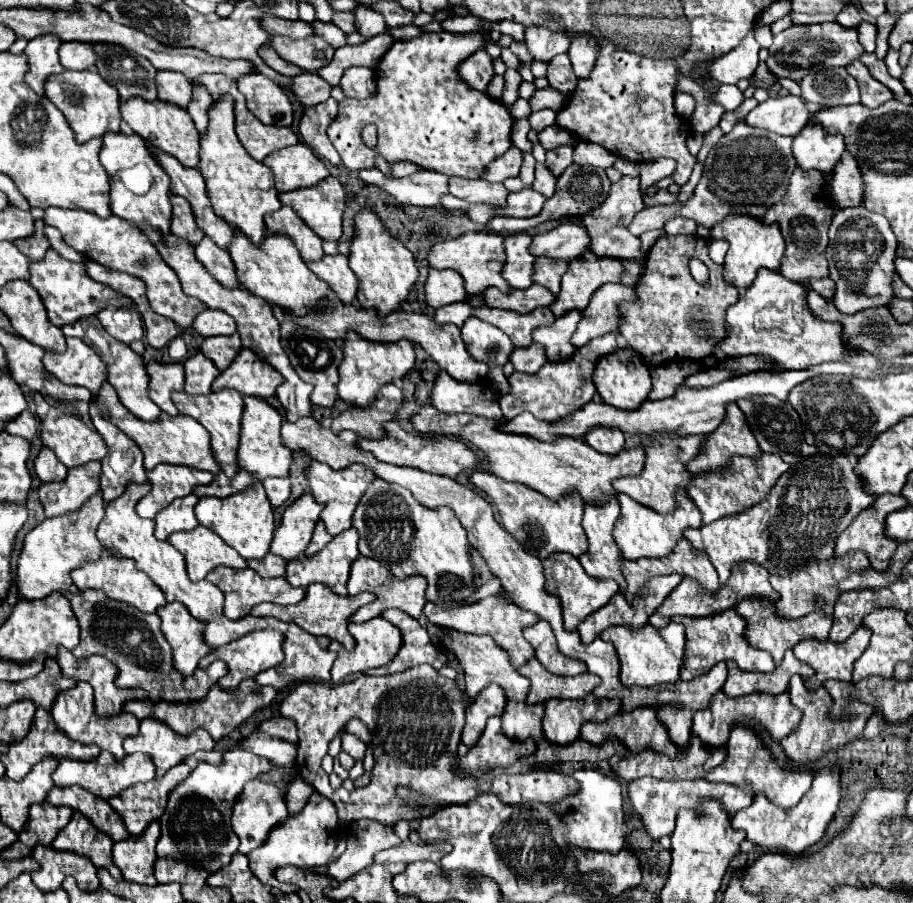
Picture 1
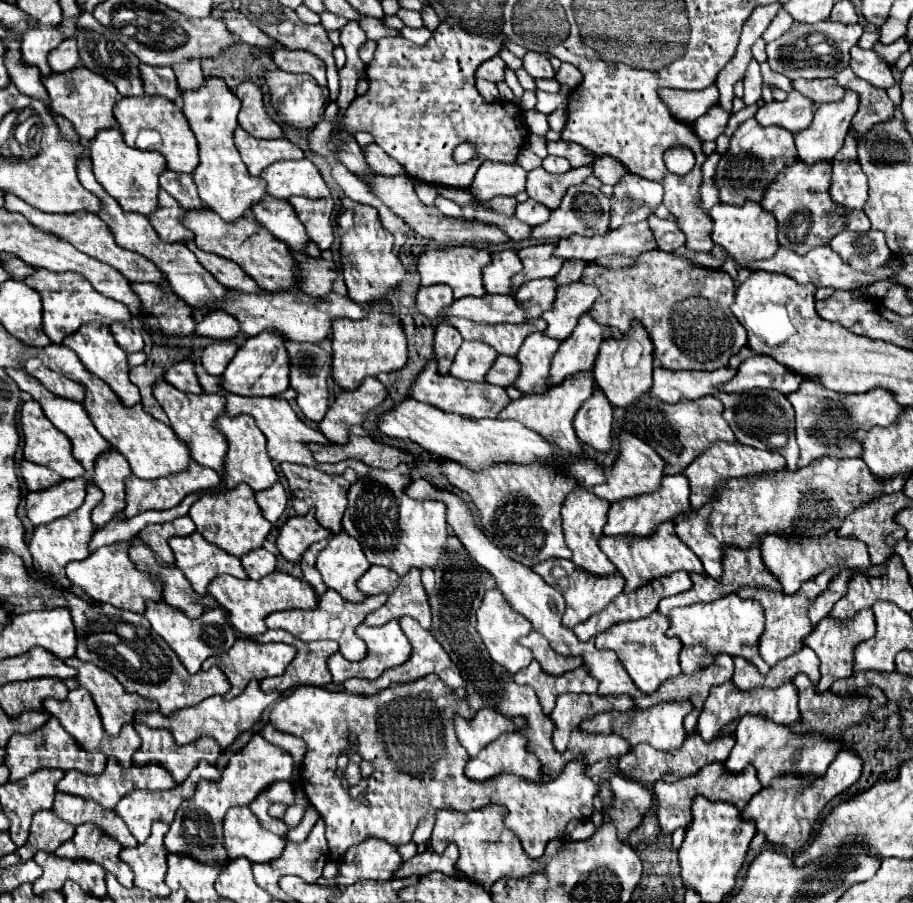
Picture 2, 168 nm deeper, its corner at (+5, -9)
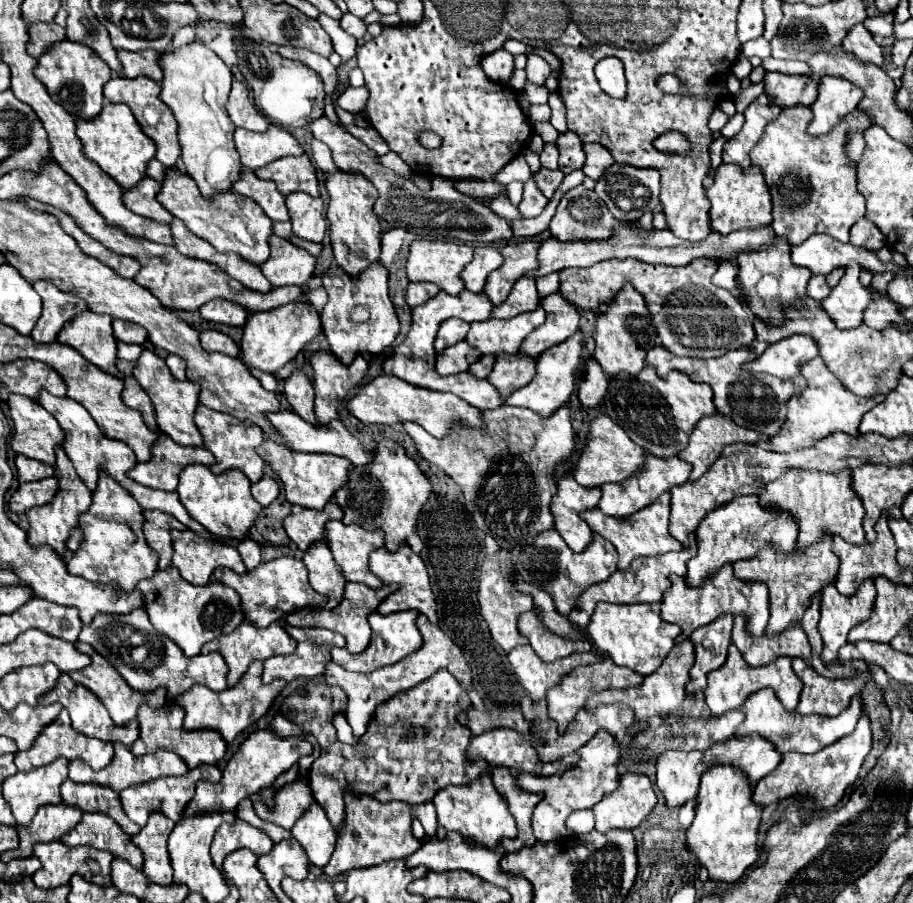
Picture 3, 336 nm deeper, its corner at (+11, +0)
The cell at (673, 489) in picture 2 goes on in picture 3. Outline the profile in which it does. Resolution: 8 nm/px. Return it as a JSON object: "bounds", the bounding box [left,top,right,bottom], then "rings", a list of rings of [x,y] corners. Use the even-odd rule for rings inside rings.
{"bounds":[597,454,691,518],"rings":[[[647,454],[647,462],[645,462],[645,470],[643,472],[639,472],[637,476],[631,476],[623,484],[605,484],[605,486],[601,486],[603,496],[601,496],[599,504],[597,504],[597,508],[603,514],[615,516],[615,518],[631,516],[635,512],[639,512],[641,508],[653,504],[663,492],[669,492],[671,488],[685,484],[687,478],[689,478],[689,474],[691,474],[689,464],[685,464],[679,458],[673,458],[673,460],[657,460],[657,456],[649,456]]]}

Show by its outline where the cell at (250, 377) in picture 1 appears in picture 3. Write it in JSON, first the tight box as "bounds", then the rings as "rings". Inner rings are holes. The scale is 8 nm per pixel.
{"bounds":[239,304,323,374],"rings":[[[287,304],[281,308],[267,310],[267,312],[255,312],[245,322],[239,358],[249,368],[257,368],[257,370],[275,374],[287,362],[291,362],[307,342],[311,342],[321,332],[323,328],[321,328],[319,314],[315,312],[311,304]]]}

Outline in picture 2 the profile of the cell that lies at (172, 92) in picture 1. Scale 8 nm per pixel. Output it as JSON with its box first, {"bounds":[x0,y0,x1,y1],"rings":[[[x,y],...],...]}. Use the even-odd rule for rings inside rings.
{"bounds":[139,63,179,101],"rings":[[[141,63],[139,73],[143,77],[143,87],[147,95],[163,95],[171,101],[179,97],[179,87],[171,67],[153,67],[153,65]]]}

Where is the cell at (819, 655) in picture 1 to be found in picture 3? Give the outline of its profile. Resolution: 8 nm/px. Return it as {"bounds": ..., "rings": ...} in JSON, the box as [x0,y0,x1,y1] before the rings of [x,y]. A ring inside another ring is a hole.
{"bounds":[819,580,875,664],"rings":[[[865,580],[865,584],[861,584],[861,592],[857,592],[857,596],[841,596],[837,592],[837,588],[833,588],[833,584],[823,588],[823,600],[821,600],[821,620],[819,620],[819,634],[823,638],[823,652],[821,652],[821,660],[825,664],[831,664],[837,660],[837,652],[839,648],[847,642],[847,634],[851,628],[855,628],[857,624],[869,620],[871,610],[873,610],[873,602],[875,602],[875,586],[873,580]]]}

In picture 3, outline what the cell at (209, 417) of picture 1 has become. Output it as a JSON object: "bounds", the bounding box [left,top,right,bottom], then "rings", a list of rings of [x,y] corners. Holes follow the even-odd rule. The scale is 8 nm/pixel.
{"bounds":[133,350,203,448],"rings":[[[143,350],[143,354],[139,356],[137,360],[137,368],[133,370],[137,382],[145,388],[145,392],[149,394],[151,402],[153,402],[153,408],[155,408],[155,414],[157,414],[157,424],[159,424],[159,430],[163,434],[167,434],[169,438],[173,438],[177,444],[181,446],[191,446],[191,448],[201,448],[203,446],[203,436],[199,434],[197,426],[195,426],[195,408],[199,406],[199,392],[201,392],[201,386],[197,382],[179,382],[171,376],[167,364],[155,356],[153,352],[149,350]]]}

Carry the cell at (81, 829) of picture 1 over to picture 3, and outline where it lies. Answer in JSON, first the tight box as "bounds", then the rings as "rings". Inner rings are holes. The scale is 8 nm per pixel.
{"bounds":[61,814,143,868],"rings":[[[83,814],[77,828],[69,830],[61,842],[65,846],[93,846],[97,850],[107,850],[115,858],[127,860],[133,868],[141,868],[143,856],[141,850],[135,848],[131,838],[117,826],[115,820],[101,814]]]}

